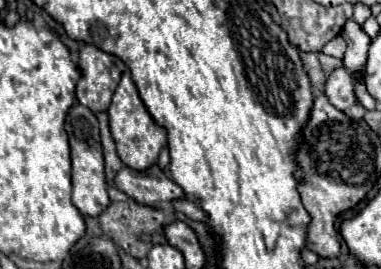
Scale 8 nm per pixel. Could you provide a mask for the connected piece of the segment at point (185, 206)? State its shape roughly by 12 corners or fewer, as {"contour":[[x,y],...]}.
{"contour":[[187,198],[173,202],[194,221],[205,222],[206,213]]}

